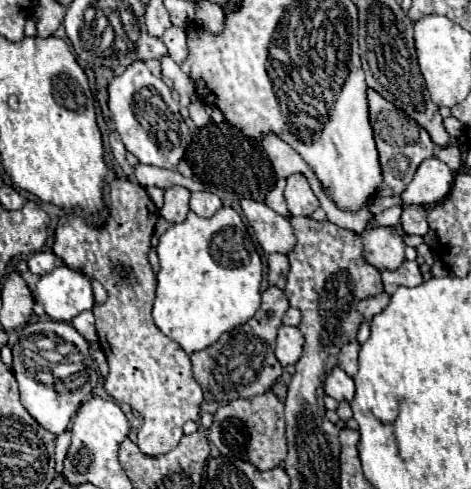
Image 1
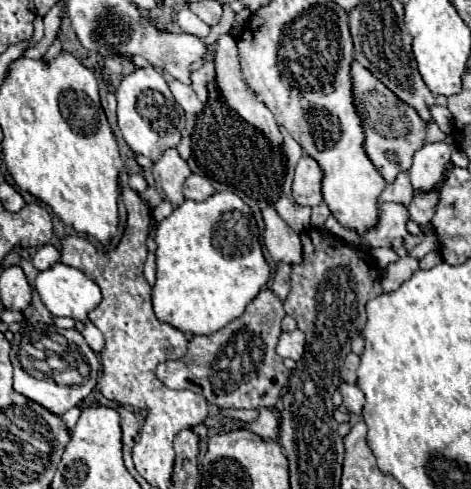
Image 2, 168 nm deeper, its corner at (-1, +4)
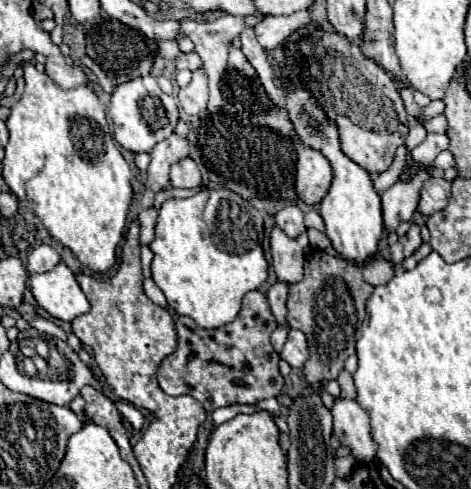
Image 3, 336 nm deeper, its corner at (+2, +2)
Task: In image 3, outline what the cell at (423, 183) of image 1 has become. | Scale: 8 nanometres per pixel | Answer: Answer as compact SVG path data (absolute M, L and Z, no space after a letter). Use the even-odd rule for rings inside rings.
M428 134L424 138L424 142L414 148L412 158L418 166L428 168L428 166L432 166L434 158L446 148L448 148L448 136L446 134Z

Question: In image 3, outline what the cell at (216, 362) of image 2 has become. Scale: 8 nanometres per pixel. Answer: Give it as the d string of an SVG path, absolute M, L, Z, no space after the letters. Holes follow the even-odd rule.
M258 290L248 292L240 314L216 330L198 328L192 318L176 316L178 348L158 366L156 380L166 394L188 394L208 412L228 404L256 404L266 398L276 398L284 386L284 378L278 370L280 356L270 344L270 334L276 326L268 298Z

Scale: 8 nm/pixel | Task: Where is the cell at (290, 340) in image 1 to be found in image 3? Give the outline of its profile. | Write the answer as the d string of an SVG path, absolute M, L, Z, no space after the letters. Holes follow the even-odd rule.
M290 330L288 340L280 352L282 360L286 360L292 368L302 368L302 364L308 358L308 344L300 330Z

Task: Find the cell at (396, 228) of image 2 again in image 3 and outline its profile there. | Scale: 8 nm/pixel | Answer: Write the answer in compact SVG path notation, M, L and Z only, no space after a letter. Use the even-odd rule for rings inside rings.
M430 168L418 170L410 180L398 180L392 188L382 192L382 210L384 210L384 228L388 234L392 234L402 220L410 222L418 198L420 198L420 186L430 178Z

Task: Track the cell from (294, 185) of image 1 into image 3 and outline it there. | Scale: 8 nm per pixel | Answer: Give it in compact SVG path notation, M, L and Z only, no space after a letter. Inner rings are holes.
M306 146L300 148L294 184L298 198L308 206L316 206L328 192L330 182L332 182L332 168L328 160L318 150Z

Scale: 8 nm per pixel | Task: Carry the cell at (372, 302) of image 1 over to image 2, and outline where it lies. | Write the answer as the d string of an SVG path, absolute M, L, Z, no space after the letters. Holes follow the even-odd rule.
M409 254L407 256L401 256L397 262L393 264L387 264L385 268L385 276L381 280L381 286L383 286L383 292L391 292L391 290L397 290L405 280L409 280L413 276L413 272L419 270L419 262L415 258L411 258Z

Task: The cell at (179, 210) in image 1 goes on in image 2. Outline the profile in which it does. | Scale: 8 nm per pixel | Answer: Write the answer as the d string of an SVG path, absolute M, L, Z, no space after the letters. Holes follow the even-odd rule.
M169 148L155 164L153 164L153 180L155 188L163 200L179 206L183 204L183 182L191 174L187 162L179 156L175 148Z

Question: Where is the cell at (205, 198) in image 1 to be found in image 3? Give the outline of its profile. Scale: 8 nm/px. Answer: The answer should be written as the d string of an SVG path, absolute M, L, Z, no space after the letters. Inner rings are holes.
M184 158L178 164L172 166L170 170L170 180L174 188L200 188L202 186L202 178L200 178L200 170L196 166L196 162L192 158Z

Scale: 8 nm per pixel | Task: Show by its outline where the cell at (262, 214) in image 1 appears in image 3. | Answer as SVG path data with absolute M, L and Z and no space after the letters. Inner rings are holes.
M278 226L270 232L270 252L272 252L272 266L280 282L300 282L304 276L304 254L308 248L307 231L298 238L288 238L284 230Z

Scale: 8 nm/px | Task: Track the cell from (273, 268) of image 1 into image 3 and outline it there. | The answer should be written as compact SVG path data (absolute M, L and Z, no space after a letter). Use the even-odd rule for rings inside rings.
M276 282L268 290L268 302L272 308L272 314L276 316L278 324L286 322L286 298L288 298L288 284L286 282Z

